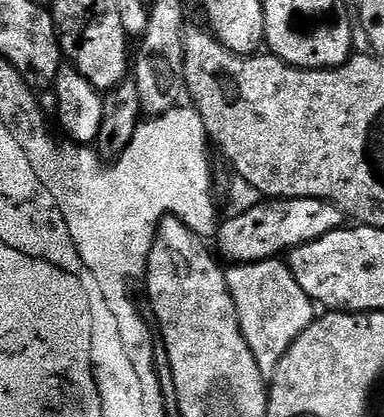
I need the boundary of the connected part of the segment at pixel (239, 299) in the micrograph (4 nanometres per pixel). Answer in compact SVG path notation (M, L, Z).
M281 259L231 265L226 270L226 283L236 304L242 335L256 359L281 357L291 341L305 333L316 317L316 304L300 288L287 263Z

